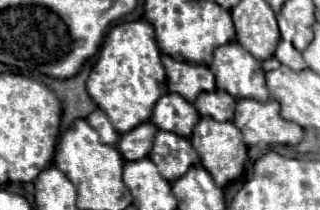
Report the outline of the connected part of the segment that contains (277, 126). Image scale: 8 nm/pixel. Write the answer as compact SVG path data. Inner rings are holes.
M242 98L236 104L234 124L244 136L244 144L298 144L304 138L304 130L280 116L280 104L276 100L258 102Z

